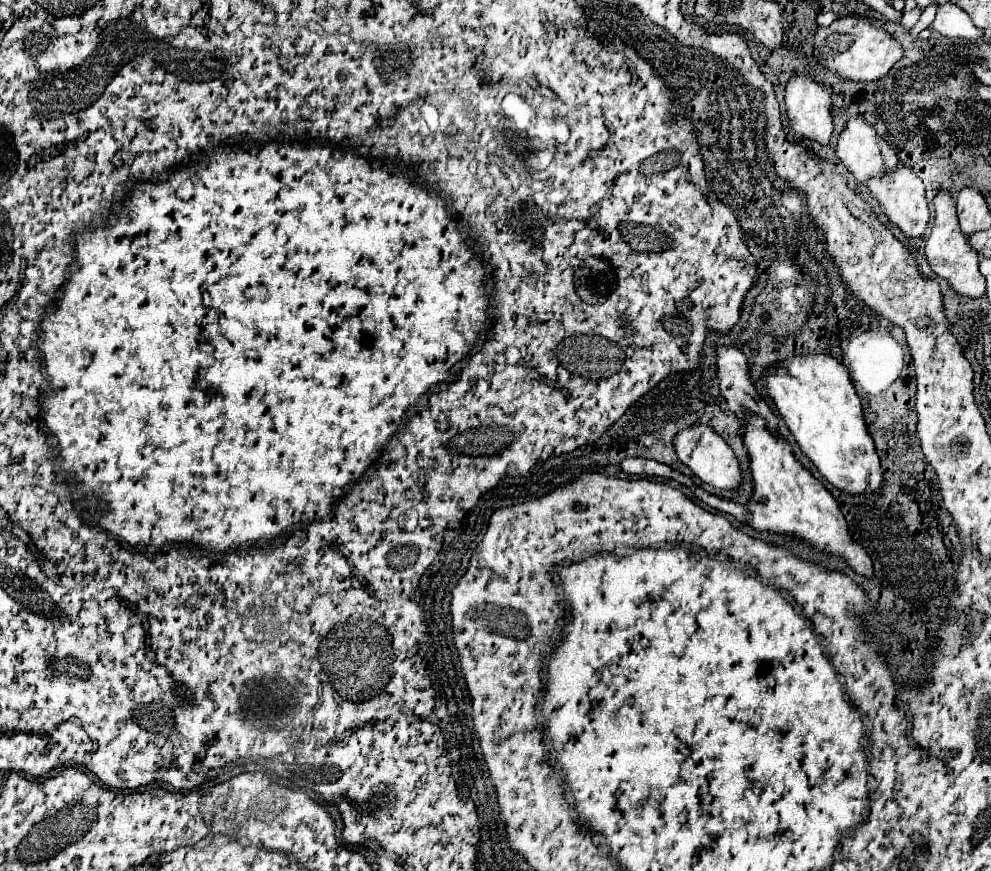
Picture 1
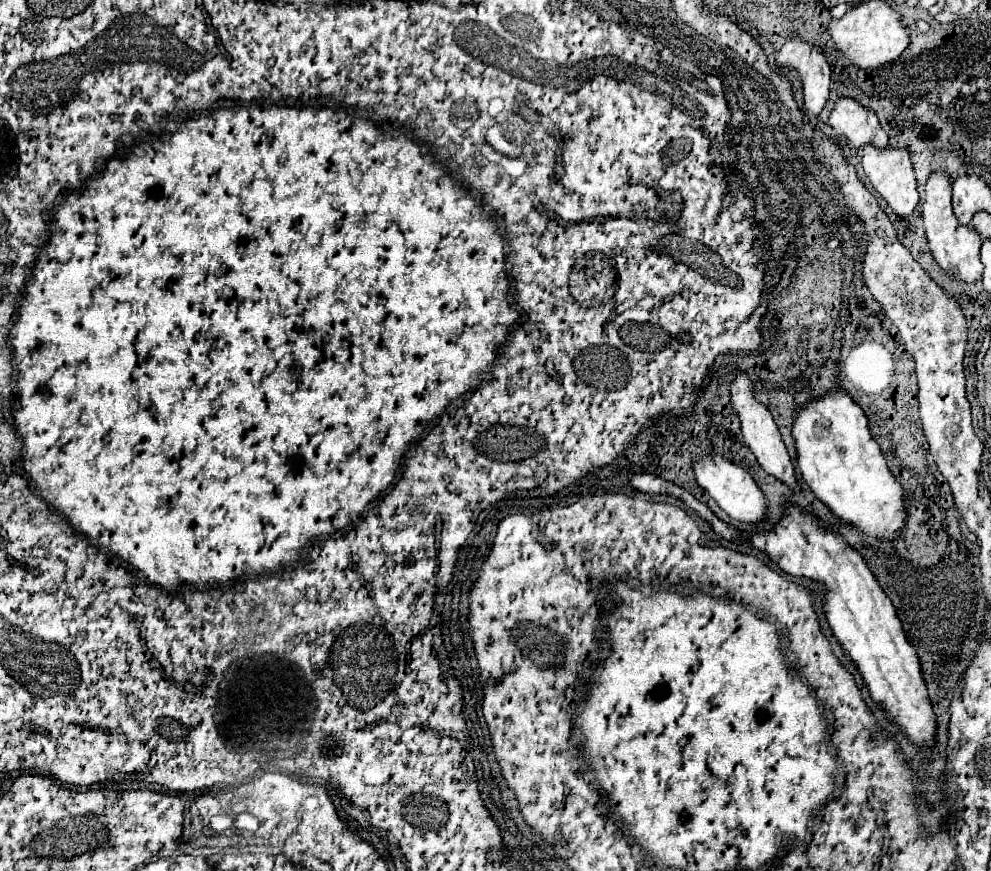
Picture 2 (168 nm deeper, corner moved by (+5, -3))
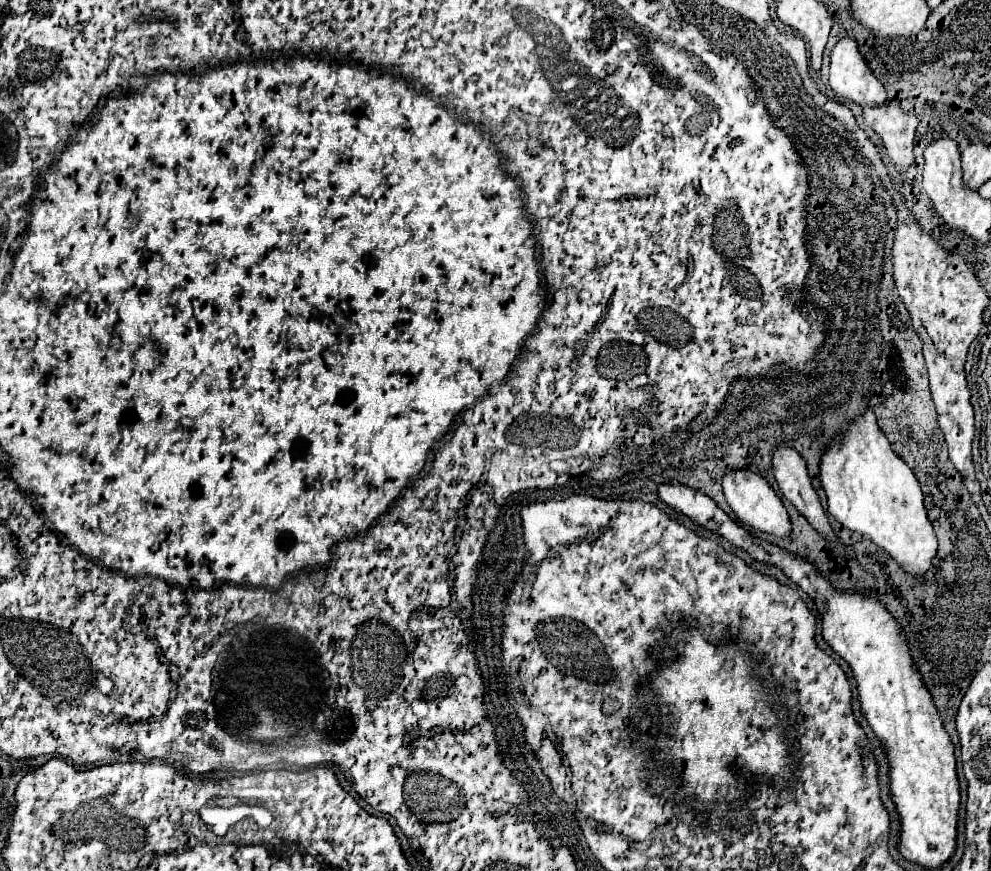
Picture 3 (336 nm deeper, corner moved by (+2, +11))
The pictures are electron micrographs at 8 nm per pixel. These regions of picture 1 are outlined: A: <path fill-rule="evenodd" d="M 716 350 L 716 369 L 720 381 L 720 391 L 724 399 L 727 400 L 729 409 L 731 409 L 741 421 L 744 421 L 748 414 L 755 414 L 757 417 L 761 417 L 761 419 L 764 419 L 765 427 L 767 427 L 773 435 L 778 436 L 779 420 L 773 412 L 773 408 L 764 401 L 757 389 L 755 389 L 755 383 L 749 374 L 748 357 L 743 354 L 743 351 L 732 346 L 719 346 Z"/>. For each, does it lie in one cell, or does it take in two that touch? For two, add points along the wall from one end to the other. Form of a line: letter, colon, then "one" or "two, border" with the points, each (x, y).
A: one

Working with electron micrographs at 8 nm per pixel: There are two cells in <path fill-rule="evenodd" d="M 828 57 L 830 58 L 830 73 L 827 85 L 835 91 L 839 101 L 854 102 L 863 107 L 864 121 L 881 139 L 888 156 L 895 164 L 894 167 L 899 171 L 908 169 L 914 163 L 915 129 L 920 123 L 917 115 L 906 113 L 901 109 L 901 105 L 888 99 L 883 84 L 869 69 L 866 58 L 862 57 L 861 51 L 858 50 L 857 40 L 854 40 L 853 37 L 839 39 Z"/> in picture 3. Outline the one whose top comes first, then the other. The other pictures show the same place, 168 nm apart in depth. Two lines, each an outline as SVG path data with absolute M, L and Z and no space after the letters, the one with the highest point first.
M853 37L839 39L828 57L830 58L830 73L827 85L835 91L839 101L854 102L862 107L882 106L883 103L889 102L883 84L869 69L866 58L862 57L861 51L858 50L857 40L854 40Z
M889 100L882 106L863 107L863 119L881 139L884 148L899 171L914 162L915 129L920 123L917 115L906 113L901 105Z

